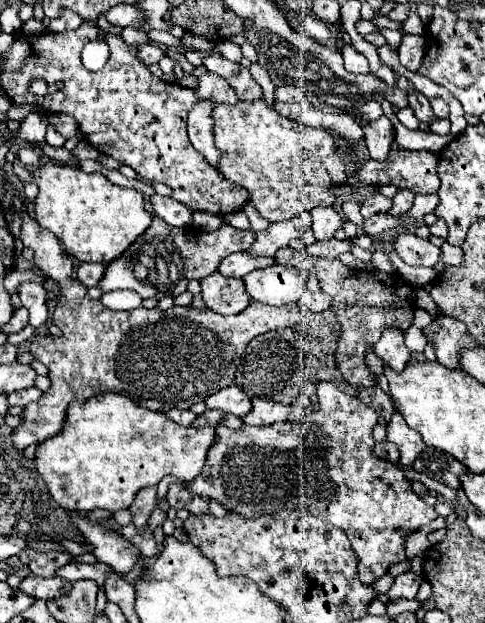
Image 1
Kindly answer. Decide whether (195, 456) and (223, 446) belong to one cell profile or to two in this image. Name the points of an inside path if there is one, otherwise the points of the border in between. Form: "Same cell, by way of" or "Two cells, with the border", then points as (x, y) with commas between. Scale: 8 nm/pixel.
Two cells, with the border (184, 481), (193, 480), (193, 478), (200, 475), (206, 462), (207, 452), (216, 440), (216, 427)

